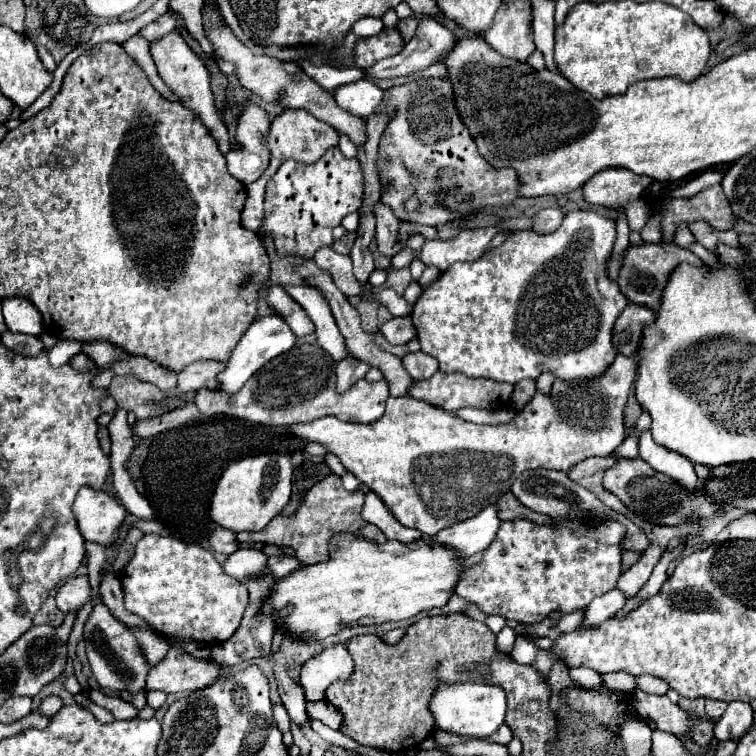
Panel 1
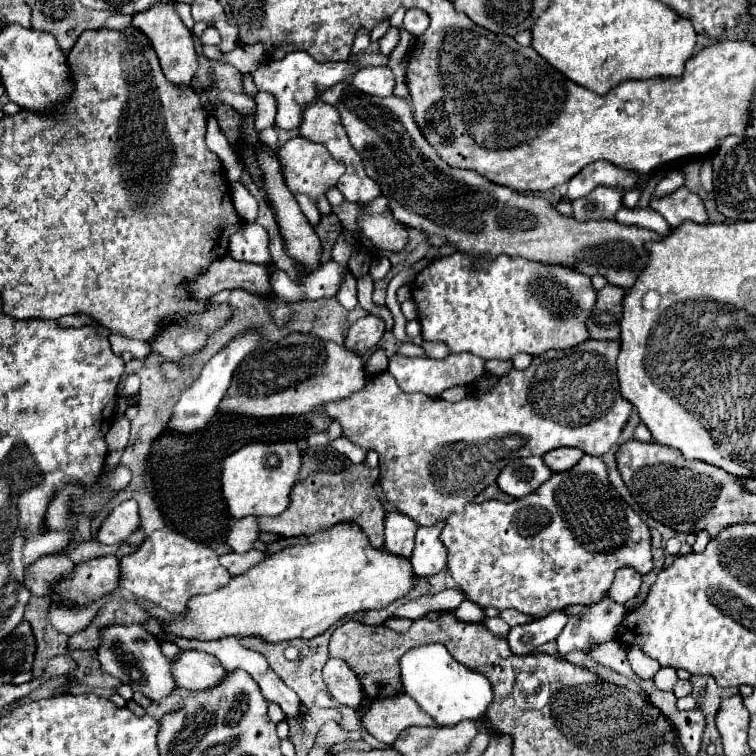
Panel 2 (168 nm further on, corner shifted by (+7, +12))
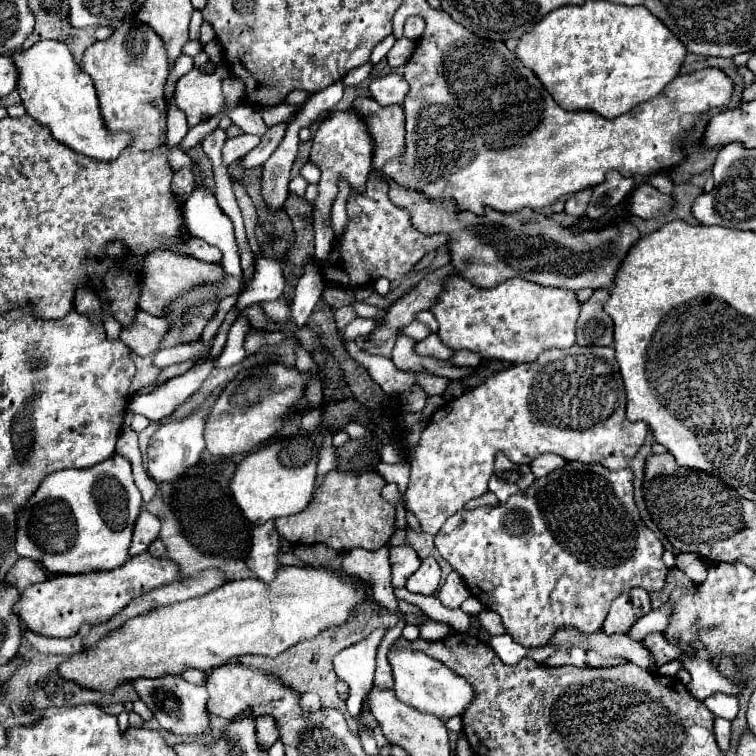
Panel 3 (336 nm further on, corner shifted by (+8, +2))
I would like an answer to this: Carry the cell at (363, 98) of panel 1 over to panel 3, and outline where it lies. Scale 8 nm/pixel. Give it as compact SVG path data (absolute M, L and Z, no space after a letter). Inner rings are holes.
M387 74L381 78L373 78L369 82L369 90L379 104L391 106L391 104L403 104L409 92L409 84L401 74Z

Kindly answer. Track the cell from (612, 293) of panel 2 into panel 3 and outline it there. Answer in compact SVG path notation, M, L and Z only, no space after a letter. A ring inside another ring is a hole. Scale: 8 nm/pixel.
M599 288L593 296L581 304L577 320L577 344L579 346L611 346L613 344L613 320L603 310L609 290Z

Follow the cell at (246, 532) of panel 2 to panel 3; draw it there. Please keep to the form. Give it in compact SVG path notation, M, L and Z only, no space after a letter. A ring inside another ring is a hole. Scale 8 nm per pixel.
M275 520L265 522L253 530L253 546L247 558L247 566L263 582L271 582L277 570L283 566L277 560L279 552L281 552L281 536L275 530Z

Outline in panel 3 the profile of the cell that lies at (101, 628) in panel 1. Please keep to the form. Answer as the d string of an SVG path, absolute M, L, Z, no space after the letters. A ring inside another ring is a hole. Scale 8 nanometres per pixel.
M141 678L141 680L135 680L133 686L141 696L141 700L153 710L163 730L171 734L181 734L181 736L203 736L211 730L205 686L193 686L183 678L155 678L155 680Z

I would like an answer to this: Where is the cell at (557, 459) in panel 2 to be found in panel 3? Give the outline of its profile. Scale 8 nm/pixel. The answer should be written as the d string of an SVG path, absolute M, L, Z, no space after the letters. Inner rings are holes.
M541 454L541 456L537 456L537 458L529 464L529 468L531 468L531 472L533 472L535 478L545 476L545 474L549 474L551 470L557 470L559 466L565 466L565 460L563 460L561 456L555 456L555 454Z

